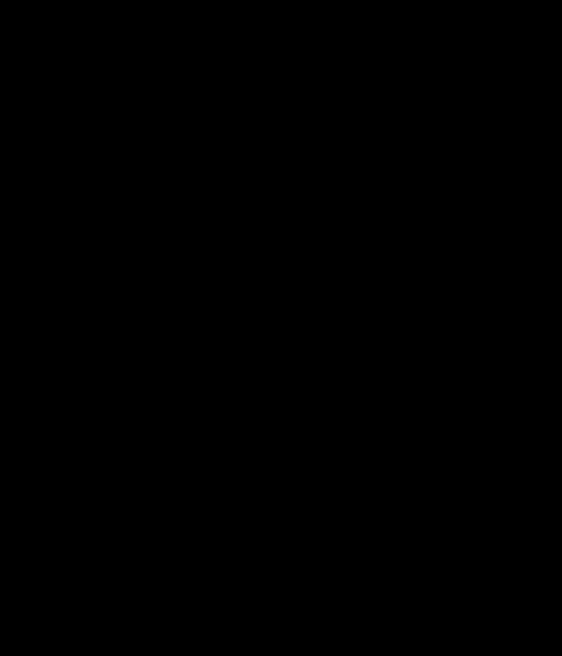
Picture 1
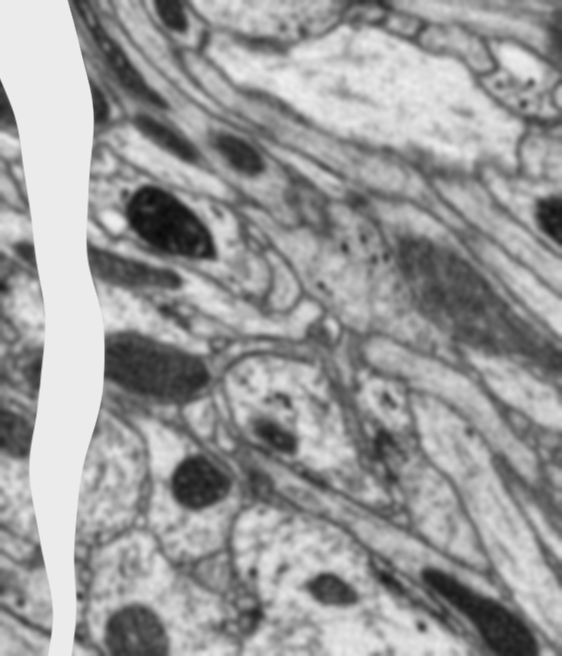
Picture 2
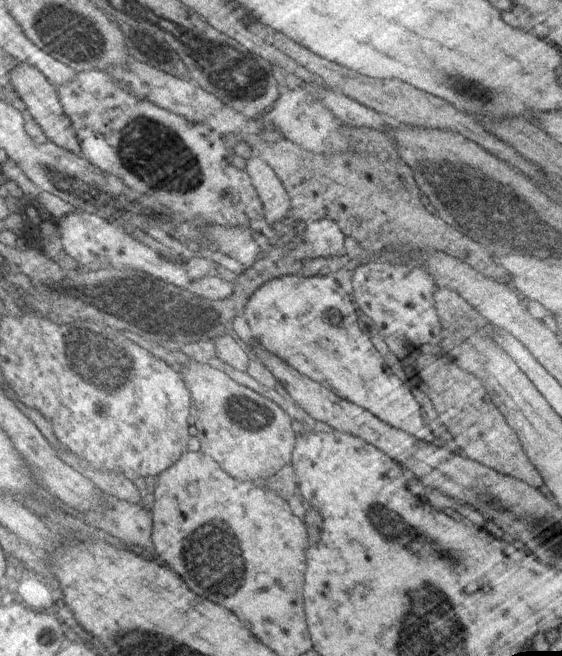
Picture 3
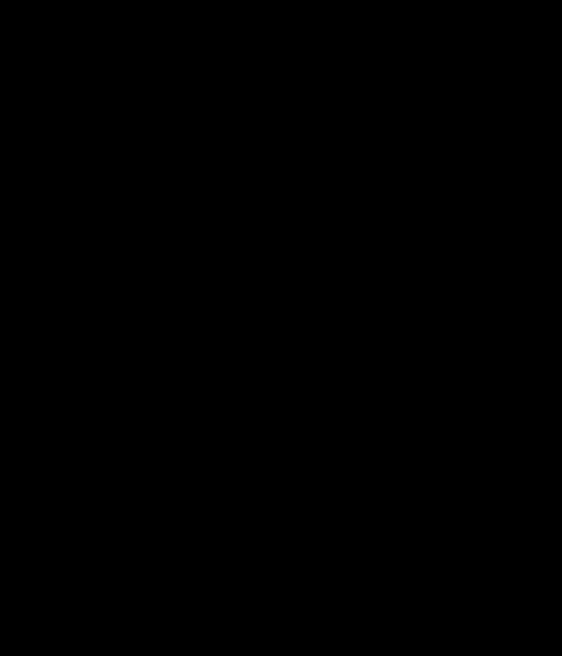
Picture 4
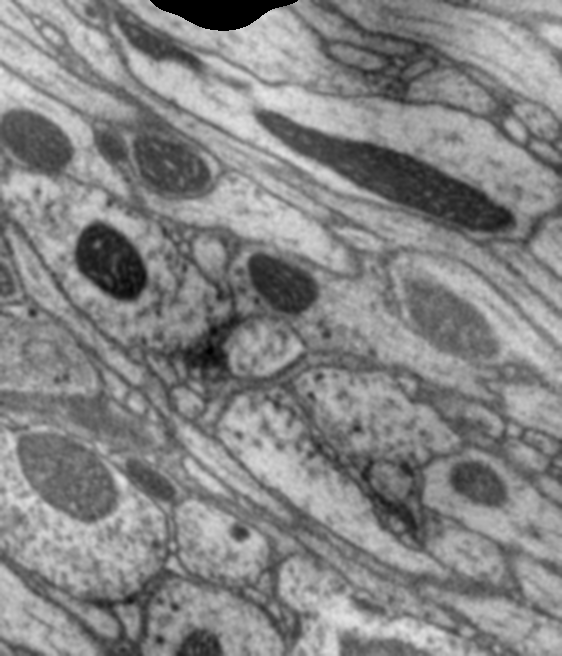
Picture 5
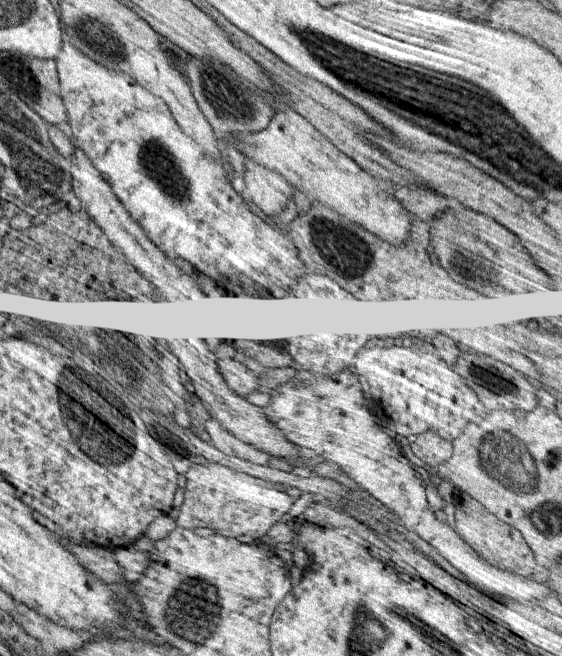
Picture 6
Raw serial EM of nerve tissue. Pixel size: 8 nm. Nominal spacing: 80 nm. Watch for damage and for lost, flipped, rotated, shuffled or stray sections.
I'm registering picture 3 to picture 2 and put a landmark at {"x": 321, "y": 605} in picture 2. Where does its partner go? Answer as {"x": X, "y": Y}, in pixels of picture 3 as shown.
{"x": 374, "y": 535}

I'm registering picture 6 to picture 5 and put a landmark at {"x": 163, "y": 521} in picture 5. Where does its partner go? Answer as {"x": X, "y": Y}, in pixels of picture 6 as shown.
{"x": 173, "y": 478}

